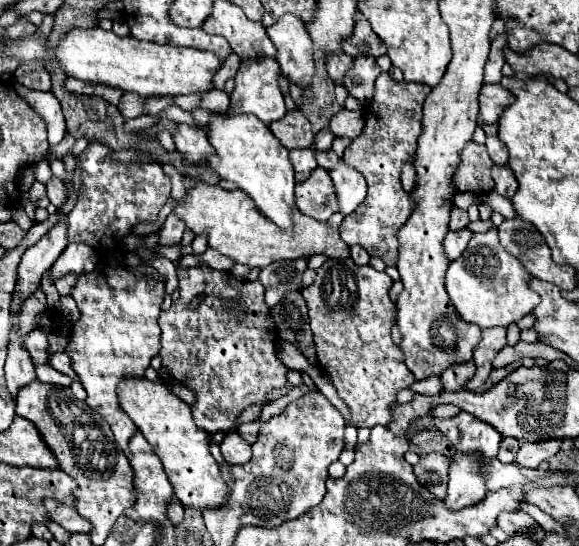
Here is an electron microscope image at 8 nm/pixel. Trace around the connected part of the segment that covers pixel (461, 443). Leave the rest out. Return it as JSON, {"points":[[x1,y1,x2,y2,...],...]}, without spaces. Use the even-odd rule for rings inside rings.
{"points":[[461,412,455,418,447,420,435,420,435,418,421,418,413,424,407,438,413,438,417,432,421,432,427,426,437,426,459,452,483,452,489,458,495,458,499,452,501,434,481,420,477,420,473,414]]}

